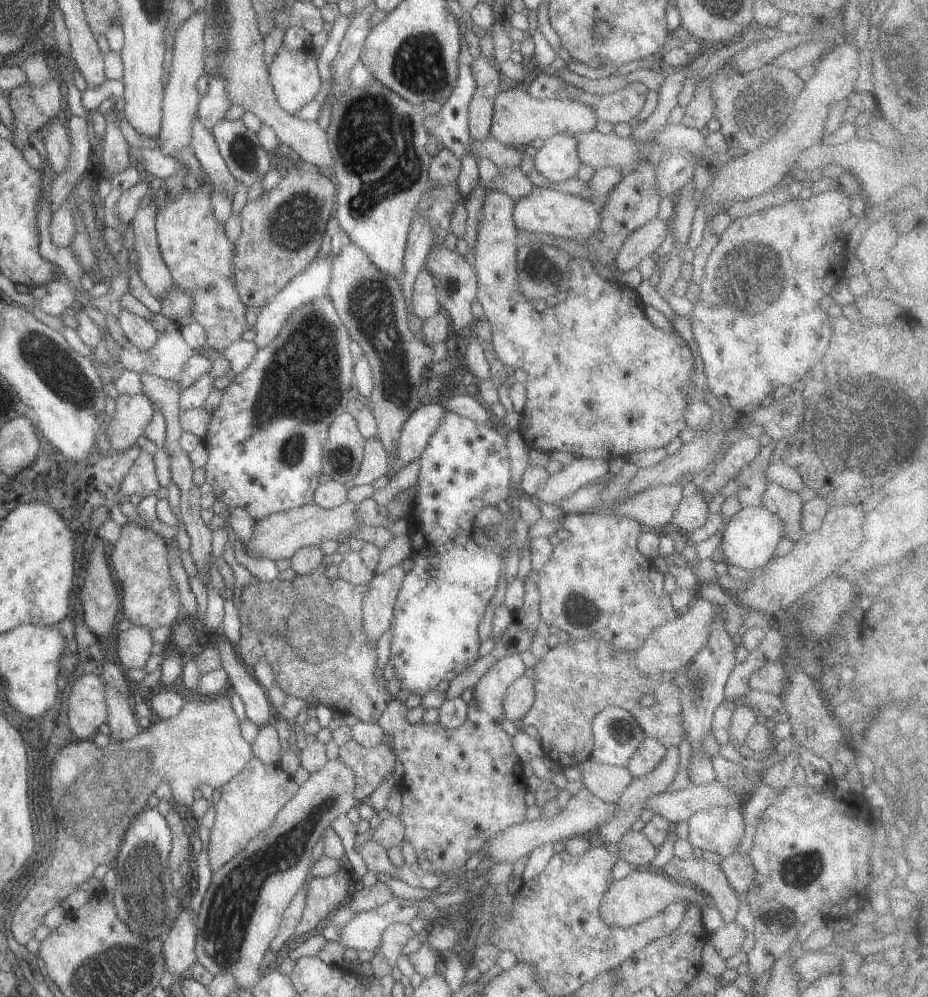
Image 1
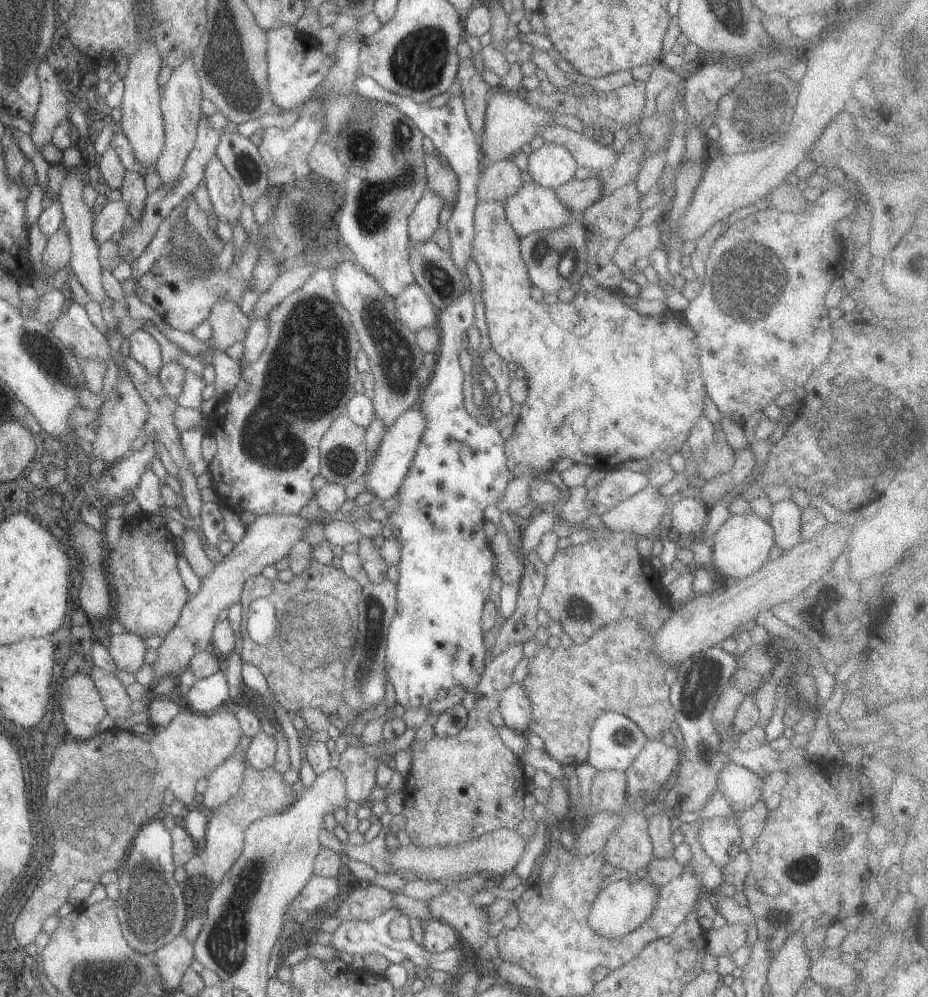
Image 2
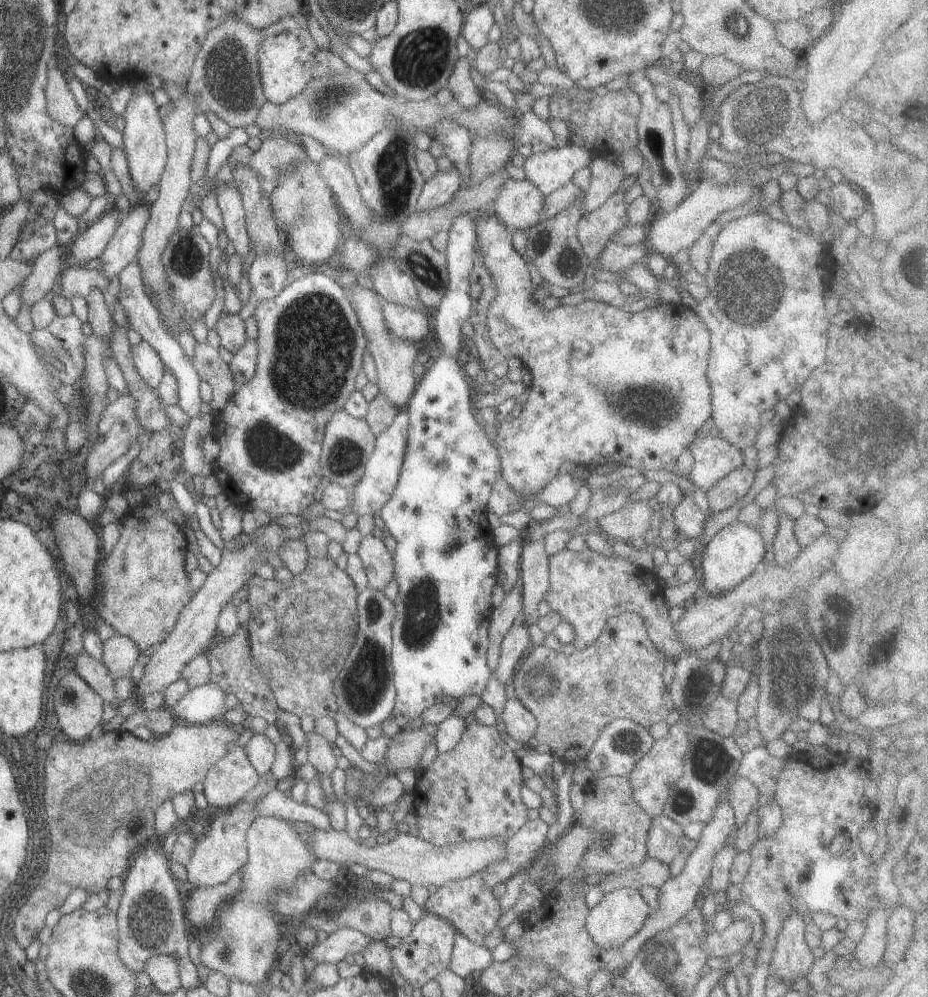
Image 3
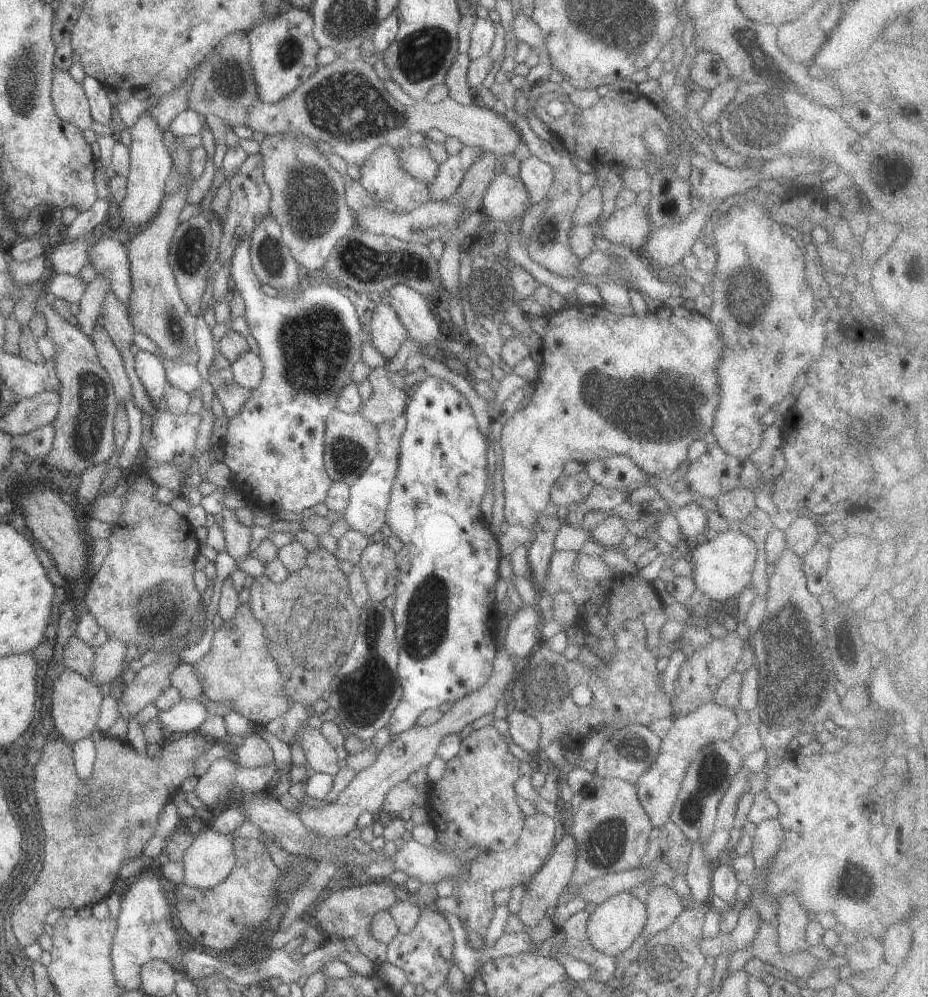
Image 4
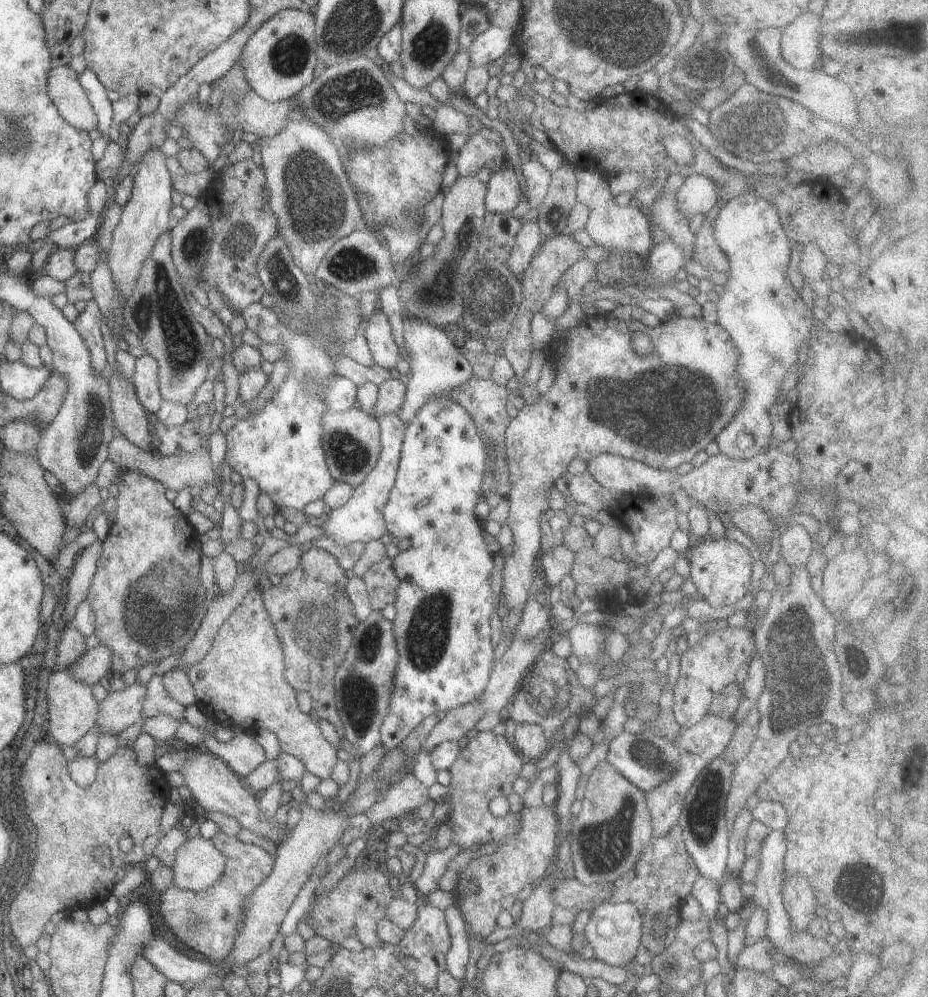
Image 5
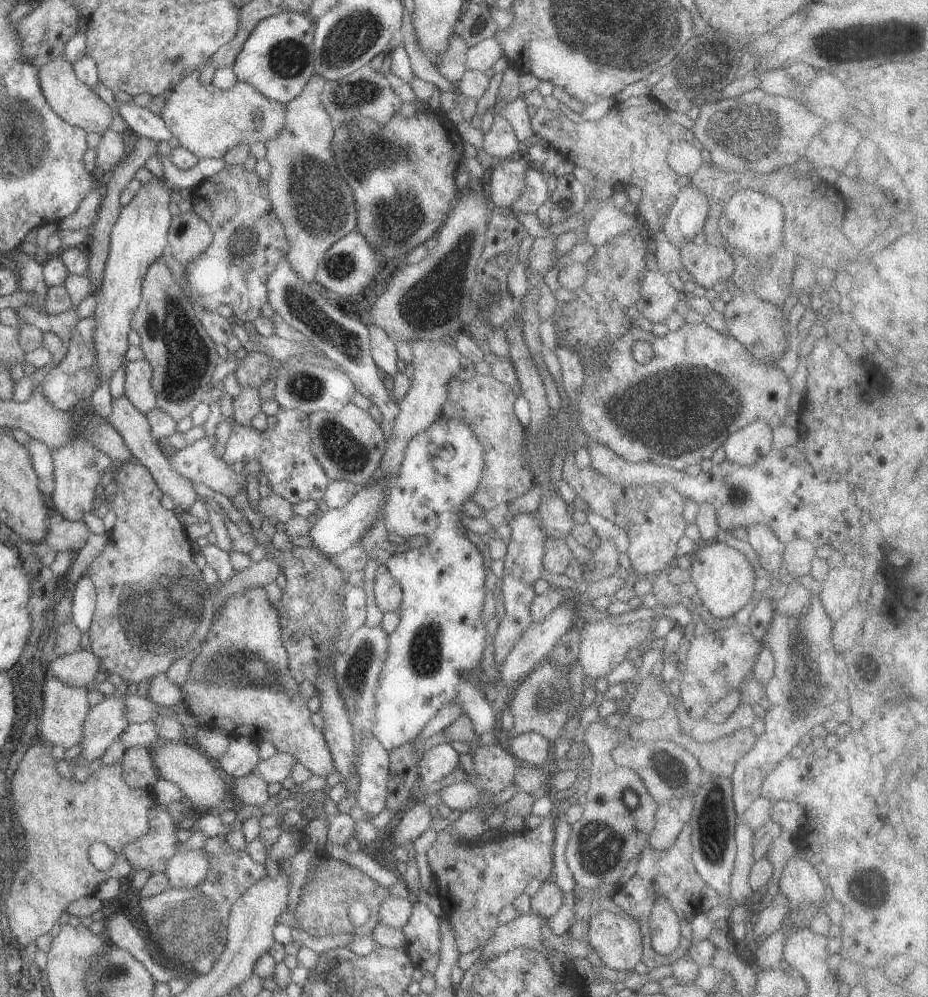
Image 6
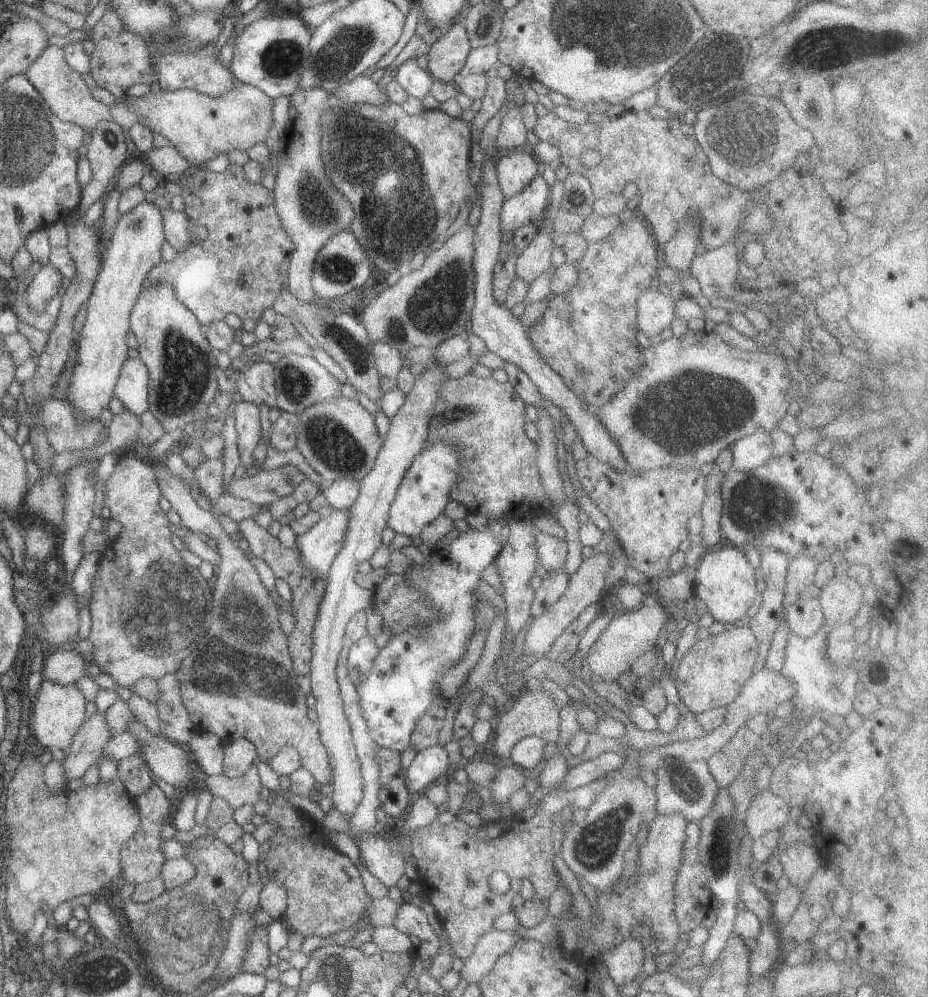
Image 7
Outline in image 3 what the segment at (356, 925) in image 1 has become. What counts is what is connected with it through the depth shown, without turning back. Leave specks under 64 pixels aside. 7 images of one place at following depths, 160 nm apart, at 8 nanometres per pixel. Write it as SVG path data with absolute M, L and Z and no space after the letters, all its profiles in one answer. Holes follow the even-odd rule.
M341 927L332 931L323 942L318 942L312 947L303 949L304 956L309 956L315 965L320 963L339 963L347 954L360 953L365 944L372 939L357 930ZM457 934L446 970L468 981L471 972L483 971L491 962L491 952L485 946L473 944Z

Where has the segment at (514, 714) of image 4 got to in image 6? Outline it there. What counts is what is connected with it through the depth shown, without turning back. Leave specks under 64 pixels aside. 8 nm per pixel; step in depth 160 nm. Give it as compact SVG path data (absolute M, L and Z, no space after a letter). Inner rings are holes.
M523 733L509 742L509 752L519 763L541 765L550 761L551 743L537 733Z

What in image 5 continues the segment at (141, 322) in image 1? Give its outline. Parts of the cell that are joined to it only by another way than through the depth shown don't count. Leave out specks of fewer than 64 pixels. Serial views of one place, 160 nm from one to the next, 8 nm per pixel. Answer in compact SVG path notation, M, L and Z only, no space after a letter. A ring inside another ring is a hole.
M147 353L134 359L134 371L130 378L137 402L148 412L154 413L162 401L158 391L157 365Z

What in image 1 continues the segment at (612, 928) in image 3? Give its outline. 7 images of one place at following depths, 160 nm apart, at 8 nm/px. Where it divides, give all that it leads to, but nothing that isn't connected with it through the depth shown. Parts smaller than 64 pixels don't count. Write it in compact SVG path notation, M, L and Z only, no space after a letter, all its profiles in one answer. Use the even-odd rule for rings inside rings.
M653 868L643 872L635 870L626 877L610 882L610 885L602 894L601 902L598 906L598 918L605 925L629 928L661 912L665 905L670 902L678 900L686 900L691 904L695 902L701 903L703 893L689 884L678 883L670 879L668 876L661 874L659 870Z

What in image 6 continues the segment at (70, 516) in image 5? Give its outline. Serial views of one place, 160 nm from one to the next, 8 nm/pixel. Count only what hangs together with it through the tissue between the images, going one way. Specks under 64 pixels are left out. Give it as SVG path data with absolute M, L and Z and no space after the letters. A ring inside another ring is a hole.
M59 520L47 524L44 537L40 540L53 552L64 550L78 551L89 538L90 532L81 521Z

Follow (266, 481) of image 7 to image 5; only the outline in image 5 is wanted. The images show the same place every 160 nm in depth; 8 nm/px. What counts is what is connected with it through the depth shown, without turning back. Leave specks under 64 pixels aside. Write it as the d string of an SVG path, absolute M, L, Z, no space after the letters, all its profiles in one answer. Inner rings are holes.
M123 435L111 437L107 443L107 458L113 462L119 472L134 470L137 473L144 474L157 482L160 482L164 488L179 491L186 486L199 487L200 489L212 484L217 488L218 478L214 468L210 463L207 454L207 445L194 450L193 452L182 452L174 455L159 455L150 450L144 451L134 447Z

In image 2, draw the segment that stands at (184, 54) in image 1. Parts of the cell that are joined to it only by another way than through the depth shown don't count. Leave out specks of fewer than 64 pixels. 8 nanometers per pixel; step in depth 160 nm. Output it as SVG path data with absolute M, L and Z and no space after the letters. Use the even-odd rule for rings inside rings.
M191 53L188 58L171 72L169 80L163 85L158 108L162 117L164 129L164 146L161 154L157 156L157 161L153 167L154 174L159 176L161 186L170 192L171 186L175 183L175 178L181 172L181 166L185 162L185 156L193 149L196 140L196 127L202 116L200 102L200 83L196 76L192 64Z

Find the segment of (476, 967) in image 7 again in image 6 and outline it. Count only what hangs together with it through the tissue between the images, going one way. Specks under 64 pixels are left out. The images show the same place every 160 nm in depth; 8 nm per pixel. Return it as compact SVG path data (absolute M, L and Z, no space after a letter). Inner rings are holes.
M529 910L513 921L497 925L482 944L479 958L489 962L515 947L527 947L544 952L540 938L540 928L543 923L545 918Z

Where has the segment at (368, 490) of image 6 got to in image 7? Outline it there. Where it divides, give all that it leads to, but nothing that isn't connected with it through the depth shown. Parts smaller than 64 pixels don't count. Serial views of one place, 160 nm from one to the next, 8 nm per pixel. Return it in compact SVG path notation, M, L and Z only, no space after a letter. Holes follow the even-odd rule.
M333 509L330 514L321 516L304 534L295 537L301 566L313 577L326 577L336 552L341 548L347 522L346 509Z

